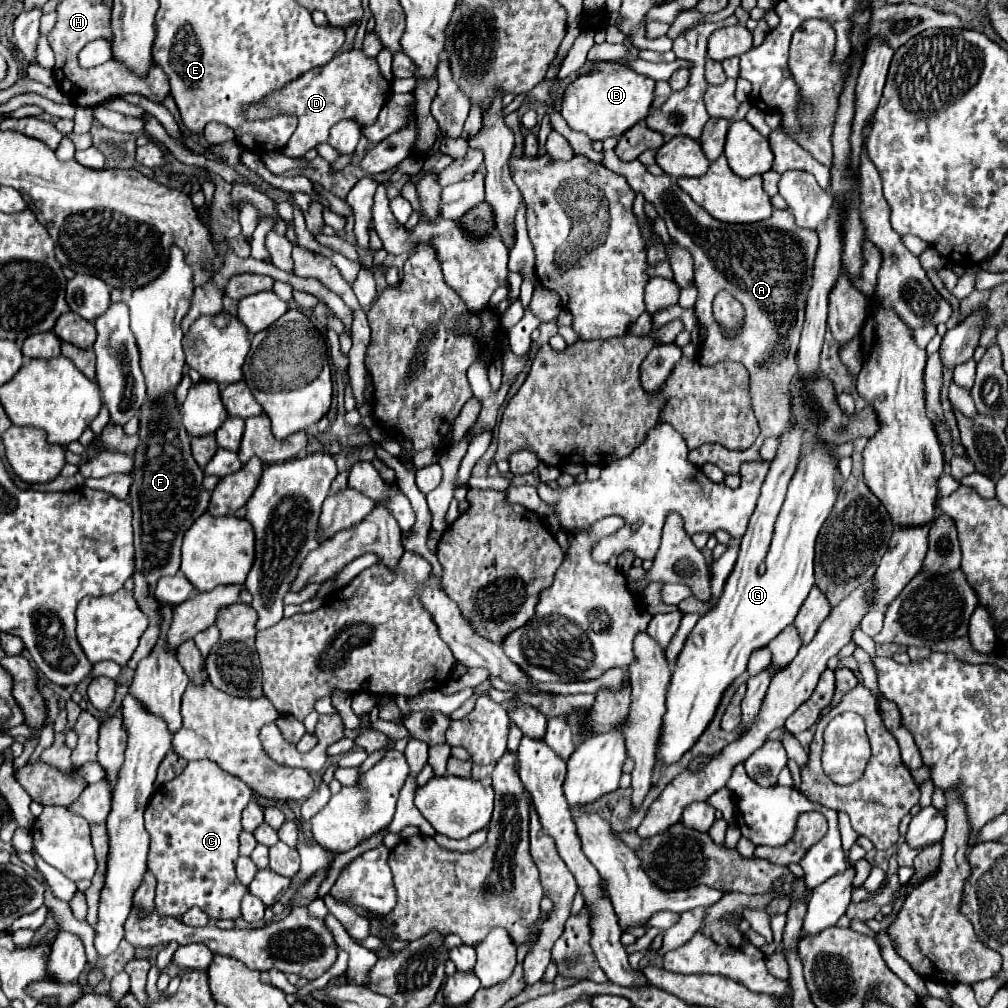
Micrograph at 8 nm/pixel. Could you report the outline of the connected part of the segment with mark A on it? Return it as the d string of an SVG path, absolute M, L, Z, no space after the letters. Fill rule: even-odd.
M604 151L600 165L604 165L616 175L622 175L636 193L644 195L644 199L650 201L658 215L666 221L672 239L680 247L690 251L694 259L694 285L698 289L694 311L698 323L706 329L706 339L698 345L696 353L698 363L715 365L730 359L742 363L750 371L749 393L761 430L754 445L744 451L730 451L718 443L712 443L688 453L688 461L694 467L712 463L720 467L726 475L738 475L742 463L760 461L760 447L764 439L778 437L782 435L782 431L786 431L786 427L790 427L788 387L794 371L798 371L796 351L804 325L806 299L812 285L818 235L816 231L802 229L794 223L794 215L790 213L790 209L786 209L788 205L780 195L772 197L772 205L776 211L766 221L750 225L730 225L710 217L704 207L694 203L690 195L678 187L674 177L656 177L648 173L638 159L622 161L614 151ZM722 289L728 289L740 303L744 303L746 309L744 327L734 339L726 339L712 317L712 301Z

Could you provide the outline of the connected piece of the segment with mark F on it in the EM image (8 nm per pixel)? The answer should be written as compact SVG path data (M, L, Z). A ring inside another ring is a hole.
M174 393L162 399L146 399L140 409L140 443L134 451L132 487L128 493L134 511L136 571L144 575L150 593L160 577L180 569L180 547L190 525L208 509L210 491L202 485L202 469L192 457L190 435L182 423L182 411Z

